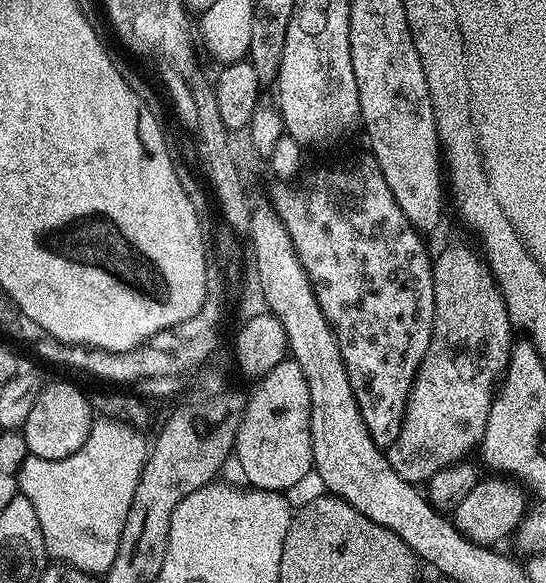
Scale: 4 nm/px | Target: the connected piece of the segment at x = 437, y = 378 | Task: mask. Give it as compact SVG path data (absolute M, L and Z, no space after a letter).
M448 244L440 253L435 253L432 262L434 322L430 346L416 371L416 380L404 411L402 430L398 430L398 438L394 438L394 442L386 448L390 466L394 466L397 474L406 478L406 482L417 486L423 485L439 468L448 467L448 452L468 452L479 445L486 430L494 389L512 352L513 344L484 344L484 334L480 334L480 264L485 257L477 252L468 244Z

